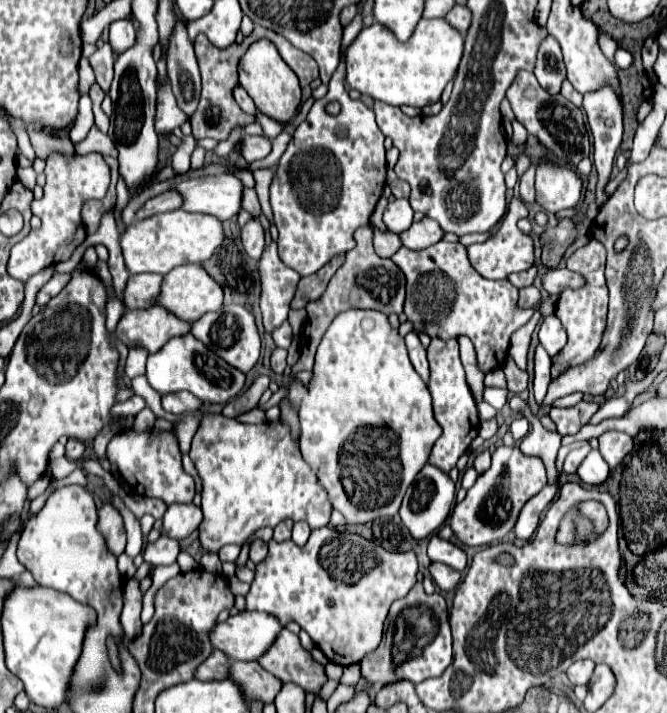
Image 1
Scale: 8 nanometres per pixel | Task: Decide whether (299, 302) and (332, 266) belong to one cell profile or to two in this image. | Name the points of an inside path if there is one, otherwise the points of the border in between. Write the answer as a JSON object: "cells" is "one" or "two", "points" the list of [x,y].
{"cells":"one","points":[[315,282]]}

